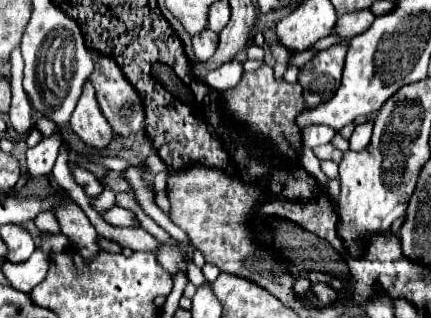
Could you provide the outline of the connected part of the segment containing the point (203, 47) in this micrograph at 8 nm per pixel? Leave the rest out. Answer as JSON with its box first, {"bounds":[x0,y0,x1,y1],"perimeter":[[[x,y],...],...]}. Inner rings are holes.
{"bounds":[193,29,219,63],"perimeter":[[[205,29],[199,35],[193,35],[193,51],[195,51],[197,61],[205,63],[207,59],[211,59],[217,43],[219,43],[219,35],[211,29]]]}

